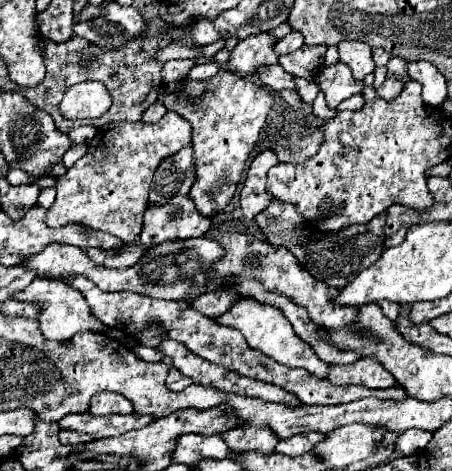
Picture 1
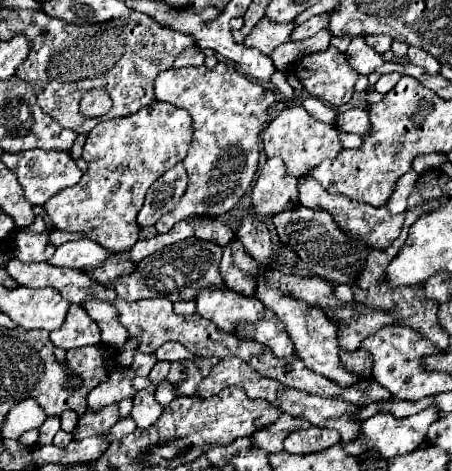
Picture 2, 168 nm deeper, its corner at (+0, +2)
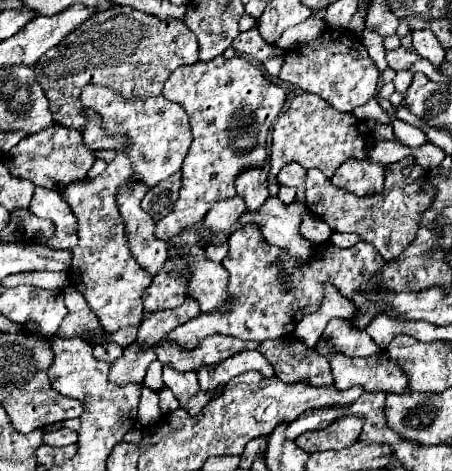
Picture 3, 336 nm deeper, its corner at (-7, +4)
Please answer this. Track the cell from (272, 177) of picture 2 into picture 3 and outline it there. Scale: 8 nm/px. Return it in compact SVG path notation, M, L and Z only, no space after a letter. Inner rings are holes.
M292 162L292 164L288 164L288 166L284 166L284 168L280 170L278 182L280 182L282 186L294 186L294 188L298 188L298 186L304 182L304 176L306 176L306 168L302 168L300 164Z

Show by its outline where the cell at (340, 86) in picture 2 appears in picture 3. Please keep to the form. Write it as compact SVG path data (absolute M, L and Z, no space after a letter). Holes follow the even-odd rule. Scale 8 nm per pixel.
M326 28L316 40L284 54L284 64L278 78L320 96L340 112L352 112L376 96L380 70L370 60L362 40L356 34L346 28Z

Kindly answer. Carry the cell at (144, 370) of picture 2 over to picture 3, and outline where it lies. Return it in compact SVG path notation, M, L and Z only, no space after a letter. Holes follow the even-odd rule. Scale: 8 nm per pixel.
M154 360L146 372L146 378L142 382L146 388L154 390L154 392L160 392L164 388L164 382L162 382L162 364L158 360Z

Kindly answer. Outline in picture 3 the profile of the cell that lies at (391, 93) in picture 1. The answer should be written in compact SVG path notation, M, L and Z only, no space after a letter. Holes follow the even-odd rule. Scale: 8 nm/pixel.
M398 72L396 74L396 78L394 78L394 86L396 86L396 92L400 92L402 96L406 94L406 90L408 90L408 86L412 84L412 72Z

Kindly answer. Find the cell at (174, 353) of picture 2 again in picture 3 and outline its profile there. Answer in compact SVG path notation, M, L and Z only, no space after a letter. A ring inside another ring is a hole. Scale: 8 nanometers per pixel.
M163 365L163 381L166 386L174 392L174 396L178 398L180 406L190 414L190 416L198 416L204 406L214 400L216 396L222 394L222 388L216 388L212 392L202 392L200 384L198 384L198 376L194 372L176 372L169 365Z

